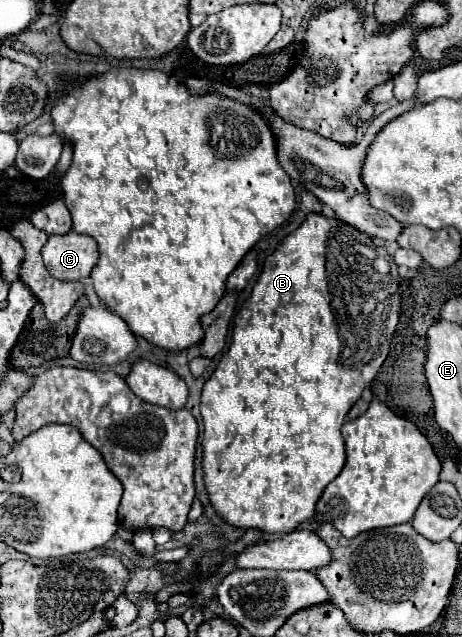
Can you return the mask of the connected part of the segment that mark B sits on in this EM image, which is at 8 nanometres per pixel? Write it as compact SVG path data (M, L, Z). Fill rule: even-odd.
M307 214L305 222L293 230L289 236L285 236L273 254L269 254L263 262L263 272L251 290L249 298L243 302L239 310L239 318L233 322L233 334L229 350L223 354L221 362L217 364L215 372L203 386L201 396L201 416L205 424L203 432L203 470L205 470L205 486L211 498L211 504L215 510L229 522L239 528L261 528L269 534L285 534L299 526L299 522L311 520L315 514L315 502L325 490L325 486L341 472L345 464L345 446L341 438L341 426L345 422L347 412L351 406L361 398L363 388L377 376L381 370L381 364L385 362L389 354L389 346L393 340L393 334L399 324L399 312L401 312L401 292L399 292L399 272L393 258L387 254L385 248L377 246L373 240L363 242L357 238L357 230L353 226L341 224L337 218L327 218L323 214ZM355 244L361 244L365 256L355 250Z

